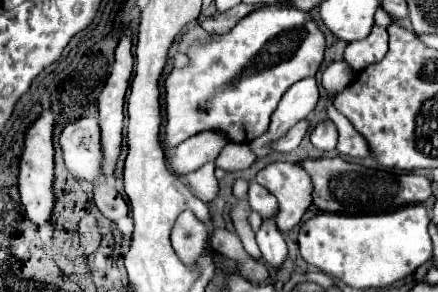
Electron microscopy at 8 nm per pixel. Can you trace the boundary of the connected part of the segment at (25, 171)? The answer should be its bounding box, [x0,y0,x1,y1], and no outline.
[18,110,54,224]

